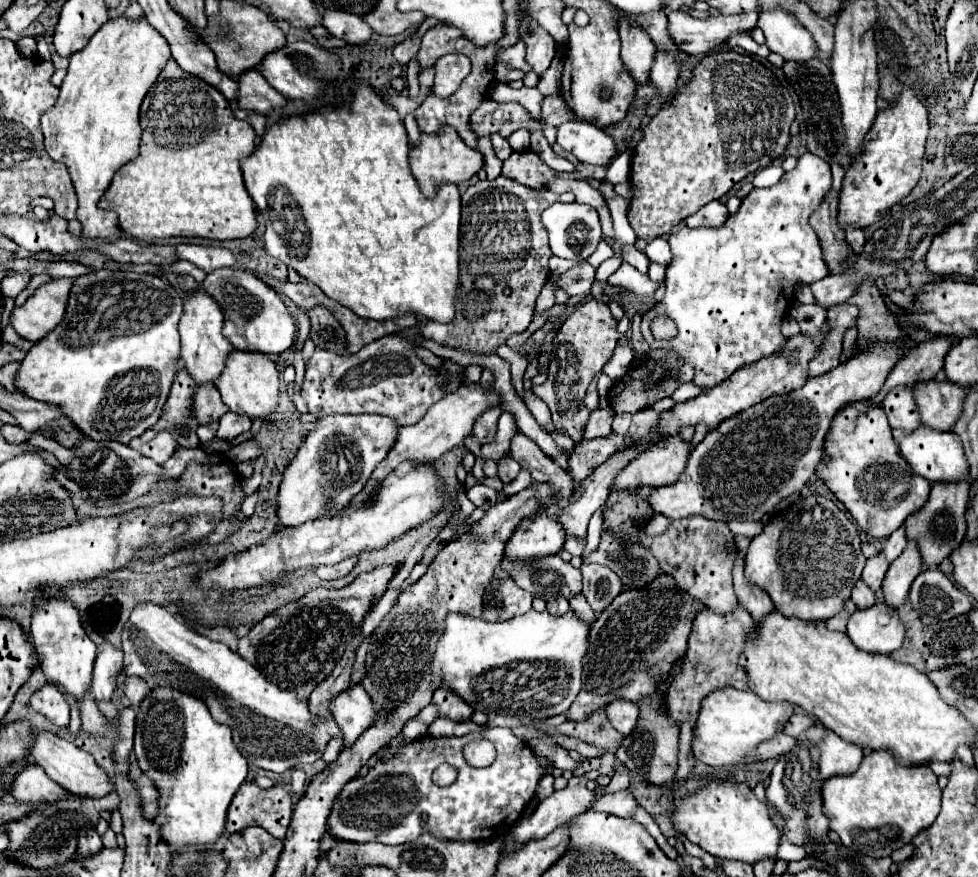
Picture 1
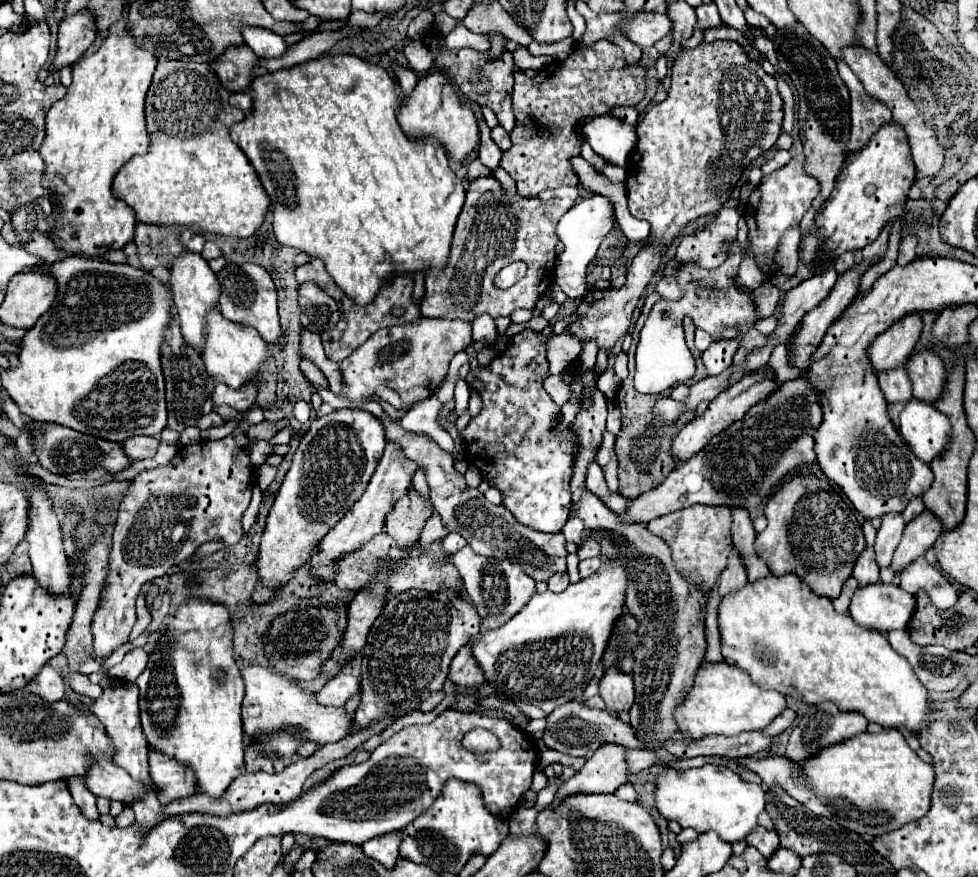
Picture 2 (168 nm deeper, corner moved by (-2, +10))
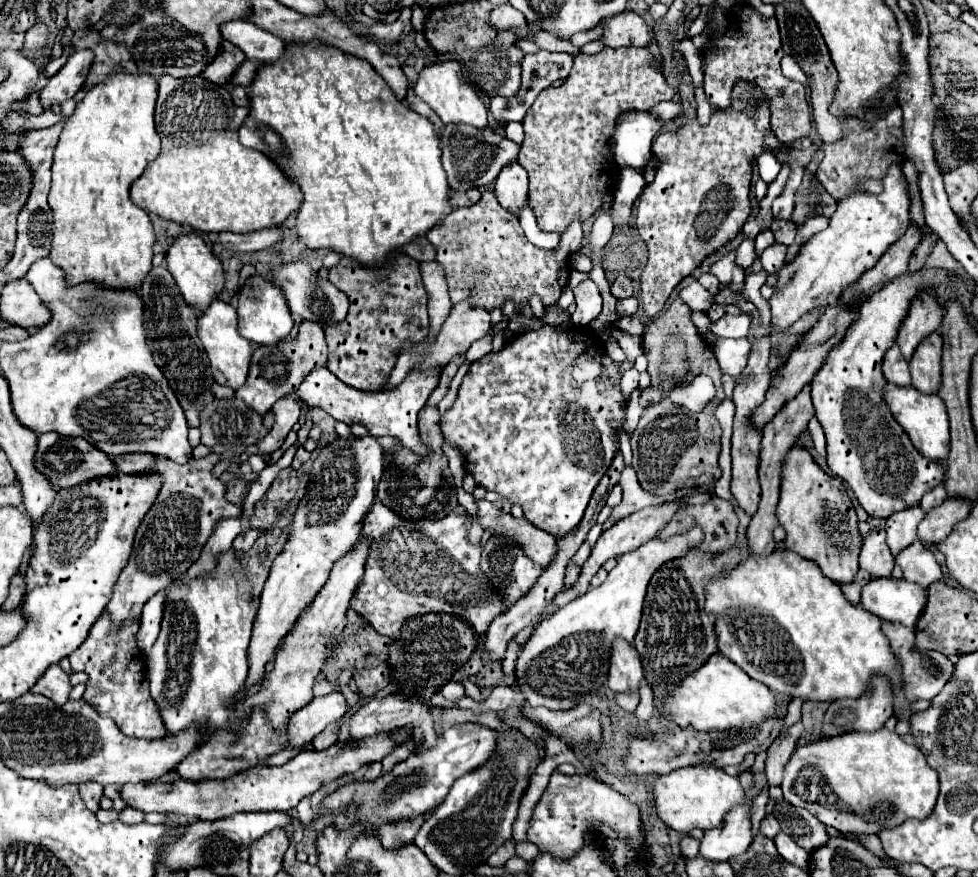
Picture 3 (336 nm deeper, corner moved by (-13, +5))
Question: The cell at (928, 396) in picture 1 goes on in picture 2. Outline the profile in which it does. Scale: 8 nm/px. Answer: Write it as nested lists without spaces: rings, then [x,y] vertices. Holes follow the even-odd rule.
[[[922,349],[910,355],[906,363],[908,377],[912,381],[912,395],[922,401],[934,403],[946,381],[946,369],[942,359],[932,349]]]

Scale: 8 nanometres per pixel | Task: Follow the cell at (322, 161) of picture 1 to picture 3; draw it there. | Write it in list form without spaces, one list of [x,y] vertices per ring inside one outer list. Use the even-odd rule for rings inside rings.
[[[313,42],[313,44],[287,44],[287,58],[281,58],[273,64],[263,64],[259,68],[253,84],[249,86],[249,98],[251,98],[251,112],[239,128],[239,142],[247,148],[255,148],[255,150],[263,152],[267,158],[271,158],[279,166],[279,170],[291,182],[295,182],[301,188],[305,200],[297,212],[295,230],[297,230],[299,240],[307,248],[335,250],[347,258],[357,260],[357,264],[365,266],[367,270],[389,268],[391,258],[397,254],[399,248],[413,242],[415,238],[427,236],[427,232],[433,226],[441,224],[455,210],[451,204],[451,198],[449,198],[451,186],[447,182],[447,174],[441,164],[441,146],[439,146],[441,138],[435,134],[431,120],[425,116],[419,116],[417,112],[403,106],[401,100],[393,94],[393,90],[383,82],[383,78],[375,72],[375,68],[367,60],[361,60],[361,58],[355,58],[349,54],[341,54],[341,50],[329,48],[329,46],[323,46],[317,42]]]

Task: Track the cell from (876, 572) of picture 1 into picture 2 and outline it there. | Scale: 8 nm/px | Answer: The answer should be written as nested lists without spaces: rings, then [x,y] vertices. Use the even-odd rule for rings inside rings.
[[[886,513],[882,515],[882,525],[876,535],[876,561],[880,567],[888,567],[894,555],[894,549],[900,543],[902,531],[904,531],[904,517],[902,513]]]

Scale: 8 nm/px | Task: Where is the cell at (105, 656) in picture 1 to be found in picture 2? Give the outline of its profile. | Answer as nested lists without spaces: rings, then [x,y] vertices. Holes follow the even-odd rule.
[[[240,423],[230,435],[226,435],[224,439],[220,441],[200,441],[196,445],[184,445],[178,449],[178,453],[172,457],[172,461],[168,465],[162,465],[162,467],[154,467],[154,469],[146,469],[142,471],[140,475],[134,477],[130,489],[128,489],[128,495],[122,499],[120,503],[120,509],[118,509],[118,519],[116,519],[116,527],[114,527],[114,537],[112,537],[112,551],[110,551],[110,559],[108,559],[108,577],[104,581],[104,587],[102,587],[102,597],[100,597],[100,603],[98,603],[98,609],[92,617],[92,635],[94,635],[94,651],[96,655],[110,655],[112,651],[116,651],[120,645],[124,645],[128,641],[128,635],[136,623],[136,597],[140,593],[140,587],[148,581],[154,581],[156,577],[162,577],[172,565],[178,565],[186,559],[190,559],[194,555],[194,551],[206,543],[206,541],[222,541],[226,545],[234,545],[242,539],[242,525],[240,525],[240,519],[242,519],[242,513],[246,511],[246,507],[250,505],[250,497],[252,497],[252,489],[254,489],[254,471],[252,471],[252,465],[250,465],[250,449],[256,441],[248,439],[246,431],[248,431],[250,423]]]

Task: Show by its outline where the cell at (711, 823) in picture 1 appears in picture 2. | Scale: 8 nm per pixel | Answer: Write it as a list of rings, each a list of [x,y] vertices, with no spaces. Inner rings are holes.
[[[704,765],[686,771],[668,767],[654,783],[656,809],[664,819],[678,821],[682,827],[692,827],[698,833],[716,831],[728,843],[746,839],[750,829],[758,825],[758,815],[764,811],[764,791],[760,785],[742,781],[738,773],[722,765]]]

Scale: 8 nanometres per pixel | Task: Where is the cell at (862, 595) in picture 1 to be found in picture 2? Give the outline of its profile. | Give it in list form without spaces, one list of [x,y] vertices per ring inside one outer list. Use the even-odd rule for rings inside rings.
[[[866,547],[860,557],[856,559],[854,565],[854,573],[852,573],[860,585],[870,585],[870,583],[878,583],[878,565],[874,559],[874,547]]]

